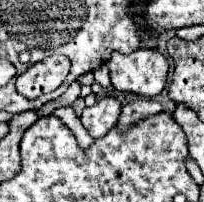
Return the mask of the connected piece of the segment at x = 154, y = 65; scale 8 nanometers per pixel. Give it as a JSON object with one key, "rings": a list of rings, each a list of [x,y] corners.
{"rings":[[[141,48],[131,54],[113,52],[107,66],[111,72],[111,84],[119,92],[153,98],[167,84],[169,64],[167,58],[157,50]]]}

